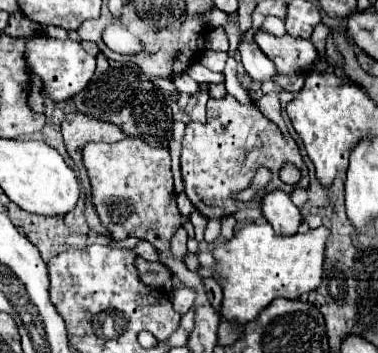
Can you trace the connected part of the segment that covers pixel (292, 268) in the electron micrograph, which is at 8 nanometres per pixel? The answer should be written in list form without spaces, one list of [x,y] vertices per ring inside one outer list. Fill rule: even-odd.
[[[247,224],[237,230],[235,236],[213,248],[213,258],[217,264],[217,274],[225,280],[221,316],[227,322],[245,326],[255,320],[257,314],[273,302],[277,296],[297,300],[303,292],[317,290],[323,274],[323,254],[329,230],[319,226],[307,234],[279,236],[273,232],[271,224]]]

